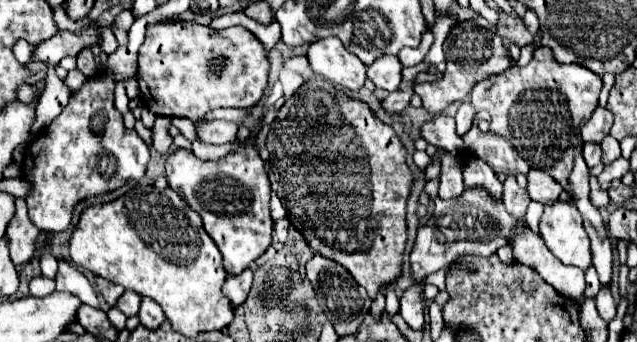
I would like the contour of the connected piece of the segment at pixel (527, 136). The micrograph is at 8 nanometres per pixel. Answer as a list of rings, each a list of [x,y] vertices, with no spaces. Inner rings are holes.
[[[538,46],[528,66],[524,68],[514,66],[498,76],[490,76],[488,80],[478,82],[470,96],[472,96],[472,106],[476,110],[486,110],[492,116],[490,132],[510,140],[512,146],[518,150],[518,154],[530,164],[530,168],[546,170],[574,198],[574,204],[584,218],[584,228],[592,240],[592,256],[594,256],[592,264],[598,272],[600,286],[610,288],[612,244],[598,208],[588,198],[590,194],[588,168],[580,156],[582,150],[580,128],[590,120],[592,112],[596,110],[600,88],[602,88],[600,76],[578,64],[558,64],[552,58],[552,50]],[[576,152],[578,152],[578,174],[572,174]]]

